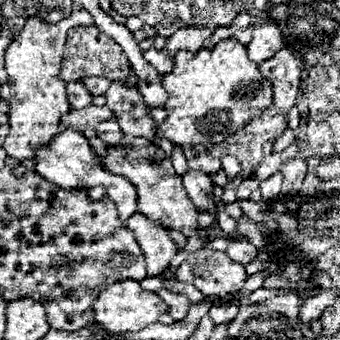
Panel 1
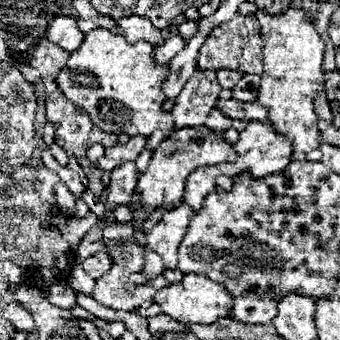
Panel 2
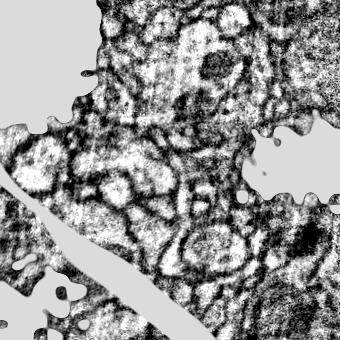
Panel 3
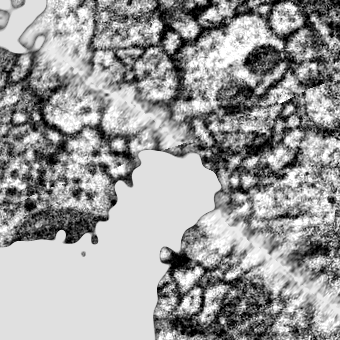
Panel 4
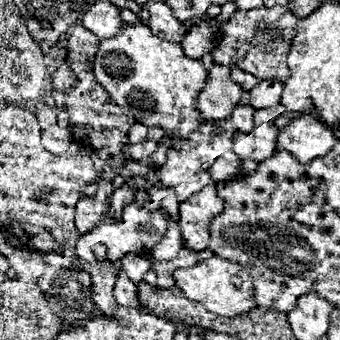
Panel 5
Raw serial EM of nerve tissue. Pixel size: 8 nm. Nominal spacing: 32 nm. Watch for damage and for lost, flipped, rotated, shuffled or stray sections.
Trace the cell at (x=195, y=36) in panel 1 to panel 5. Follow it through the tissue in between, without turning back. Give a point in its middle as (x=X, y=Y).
(x=164, y=26)

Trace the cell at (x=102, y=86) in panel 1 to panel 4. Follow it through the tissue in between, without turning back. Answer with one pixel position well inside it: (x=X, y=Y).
(x=127, y=56)

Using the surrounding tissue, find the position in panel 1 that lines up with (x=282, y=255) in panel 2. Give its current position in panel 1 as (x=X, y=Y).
(x=39, y=261)

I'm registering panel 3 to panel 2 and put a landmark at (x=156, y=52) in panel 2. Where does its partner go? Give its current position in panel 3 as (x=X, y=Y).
(x=146, y=49)

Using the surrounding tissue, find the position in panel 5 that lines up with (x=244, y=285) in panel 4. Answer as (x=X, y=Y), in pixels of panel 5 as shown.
(x=78, y=268)

